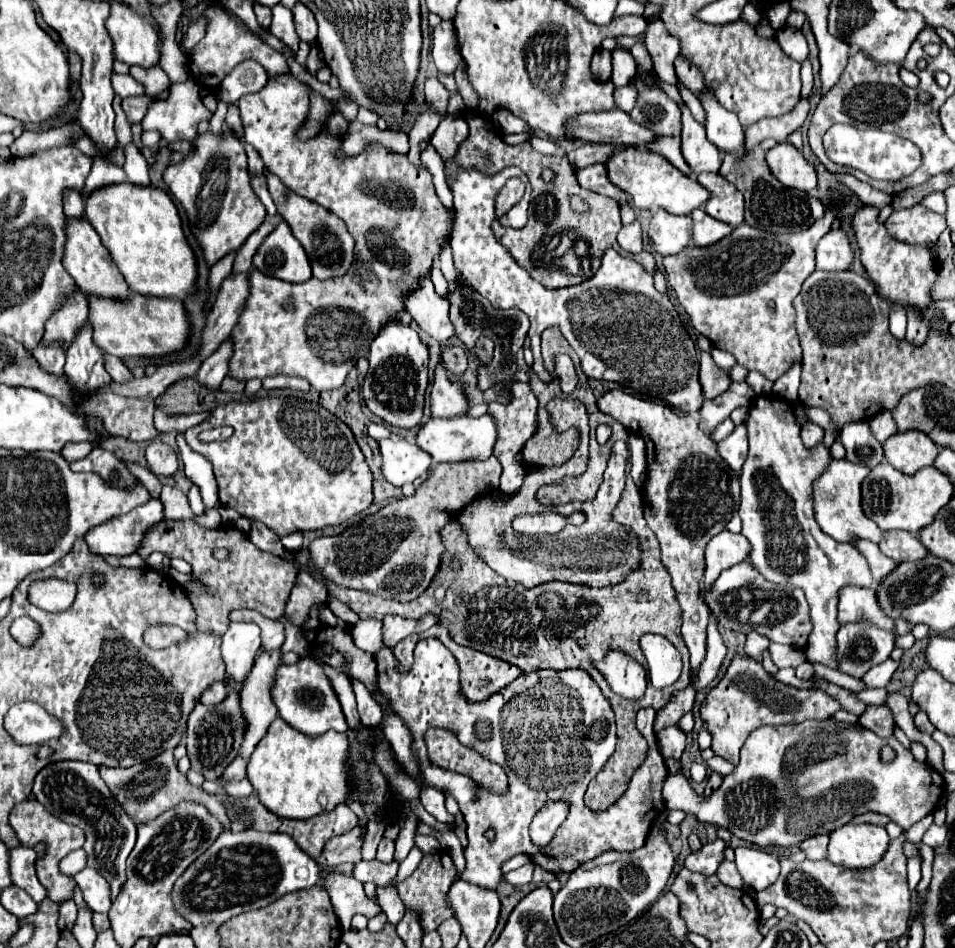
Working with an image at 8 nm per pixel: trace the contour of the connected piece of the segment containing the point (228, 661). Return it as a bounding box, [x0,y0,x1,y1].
[221,623,261,683]

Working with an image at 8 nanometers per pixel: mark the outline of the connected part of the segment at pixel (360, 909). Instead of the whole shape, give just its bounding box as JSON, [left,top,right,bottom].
[329,875,381,929]

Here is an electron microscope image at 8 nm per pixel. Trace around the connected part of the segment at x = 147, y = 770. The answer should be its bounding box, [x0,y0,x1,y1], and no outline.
[99,753,231,831]

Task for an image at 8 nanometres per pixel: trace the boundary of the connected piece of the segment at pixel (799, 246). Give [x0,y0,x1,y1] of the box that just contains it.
[663,188,843,381]

